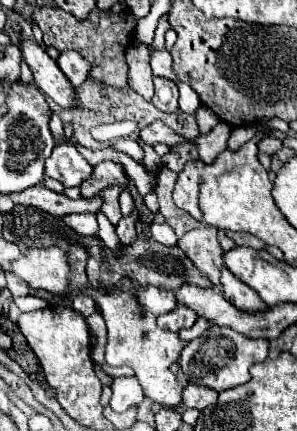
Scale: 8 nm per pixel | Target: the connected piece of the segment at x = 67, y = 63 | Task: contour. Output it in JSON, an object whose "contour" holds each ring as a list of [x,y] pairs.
{"contour":[[[73,50],[63,52],[59,56],[57,64],[63,70],[63,74],[71,80],[73,86],[81,86],[87,80],[87,72],[91,66],[91,64],[87,64],[87,60],[83,60],[83,56],[79,56],[79,52],[73,52]]]}

